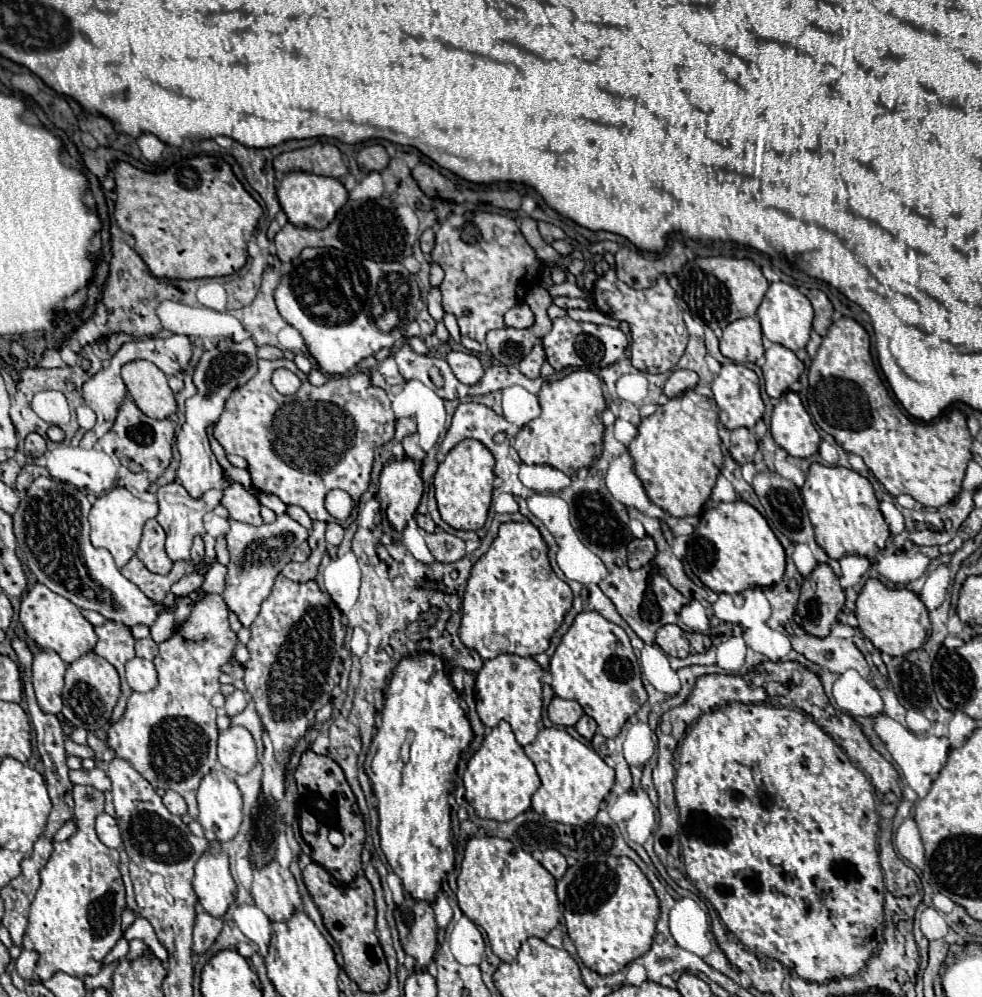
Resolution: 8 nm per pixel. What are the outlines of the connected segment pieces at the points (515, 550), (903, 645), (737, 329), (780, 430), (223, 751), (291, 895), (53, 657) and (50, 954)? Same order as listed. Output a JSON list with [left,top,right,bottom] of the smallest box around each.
[[460,519,572,659],[856,579,930,655],[720,317,764,363],[770,393,820,457],[218,725,256,775],[252,859,302,921],[32,649,66,713],[22,785,126,981]]

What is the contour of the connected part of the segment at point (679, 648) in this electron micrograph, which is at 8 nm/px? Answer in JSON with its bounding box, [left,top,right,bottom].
[656,625,690,657]

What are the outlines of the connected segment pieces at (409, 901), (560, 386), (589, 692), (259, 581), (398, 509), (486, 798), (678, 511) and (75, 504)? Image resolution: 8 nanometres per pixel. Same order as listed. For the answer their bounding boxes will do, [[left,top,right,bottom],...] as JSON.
[[394,895,438,971],[514,369,606,477],[550,611,648,737],[222,515,308,627],[378,457,424,541],[464,721,540,821],[628,397,724,517],[12,477,160,627]]

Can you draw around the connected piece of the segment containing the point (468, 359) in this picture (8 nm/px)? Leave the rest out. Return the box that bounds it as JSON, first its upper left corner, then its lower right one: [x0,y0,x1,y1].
[446,351,484,385]

